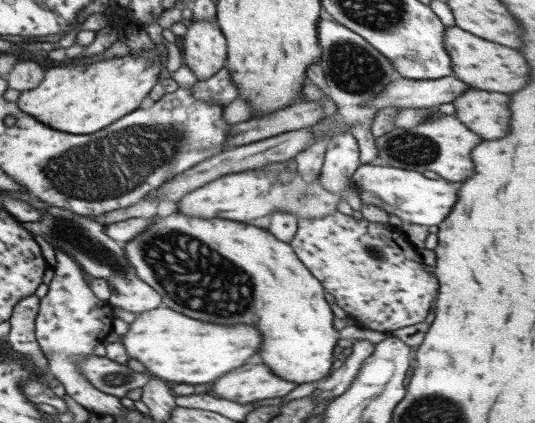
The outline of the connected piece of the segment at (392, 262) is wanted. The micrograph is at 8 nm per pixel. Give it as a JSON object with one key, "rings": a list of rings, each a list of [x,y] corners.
{"rings":[[[336,211],[333,215],[298,220],[298,228],[290,244],[305,267],[331,293],[337,305],[351,316],[357,325],[389,335],[401,327],[424,321],[429,315],[431,302],[438,293],[439,282],[425,270],[416,245],[401,230],[389,224],[355,220],[353,216]]]}

